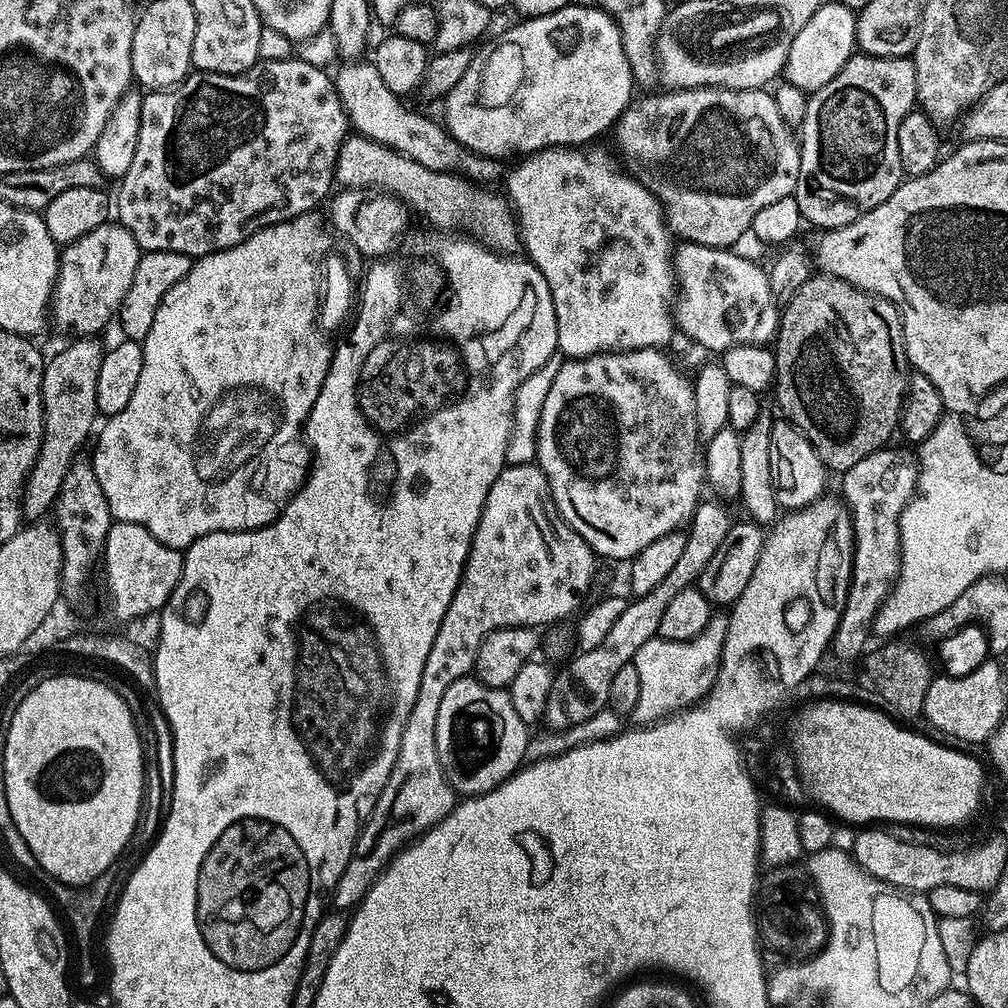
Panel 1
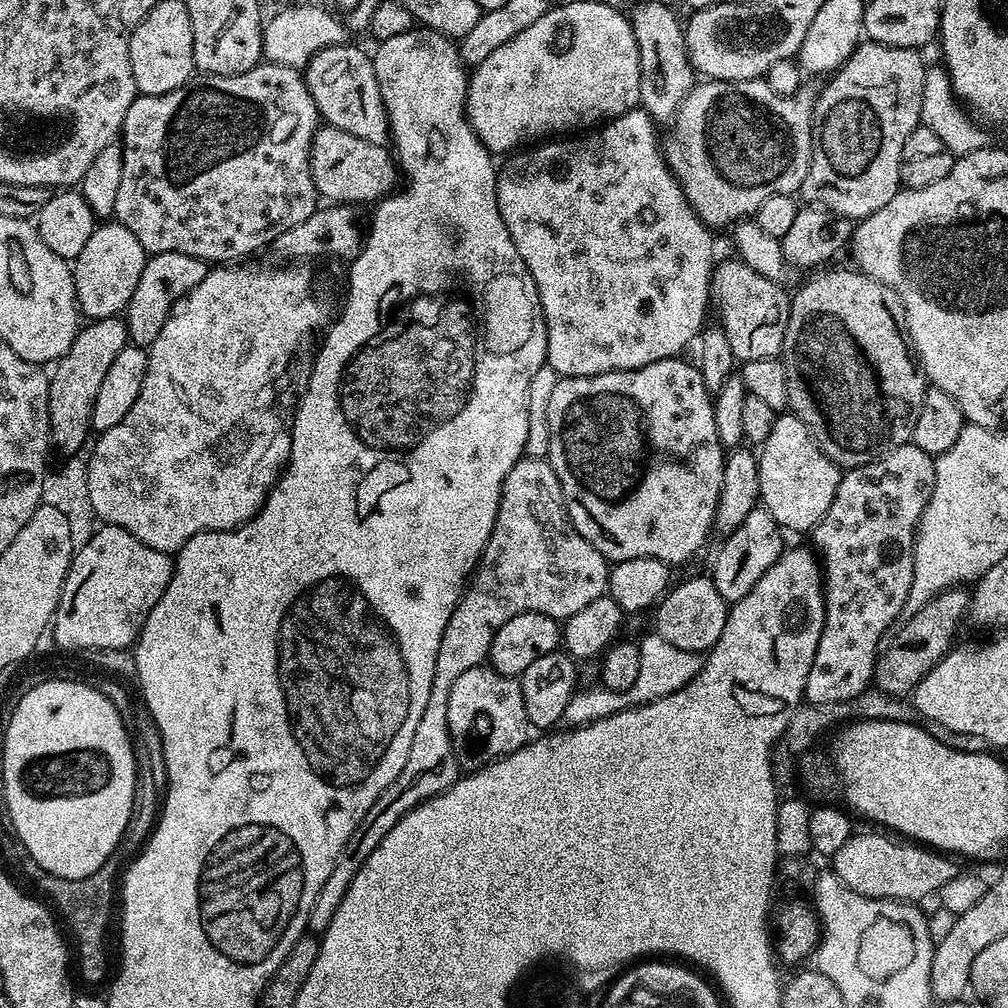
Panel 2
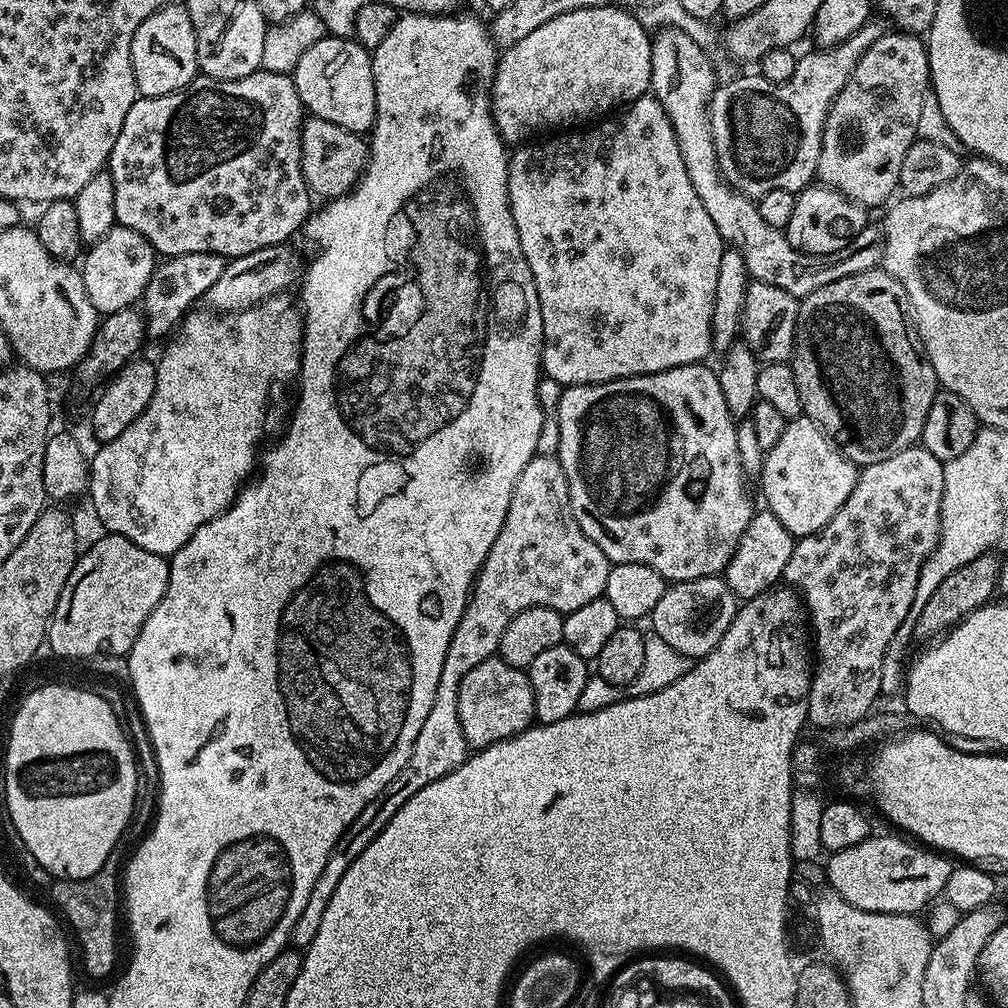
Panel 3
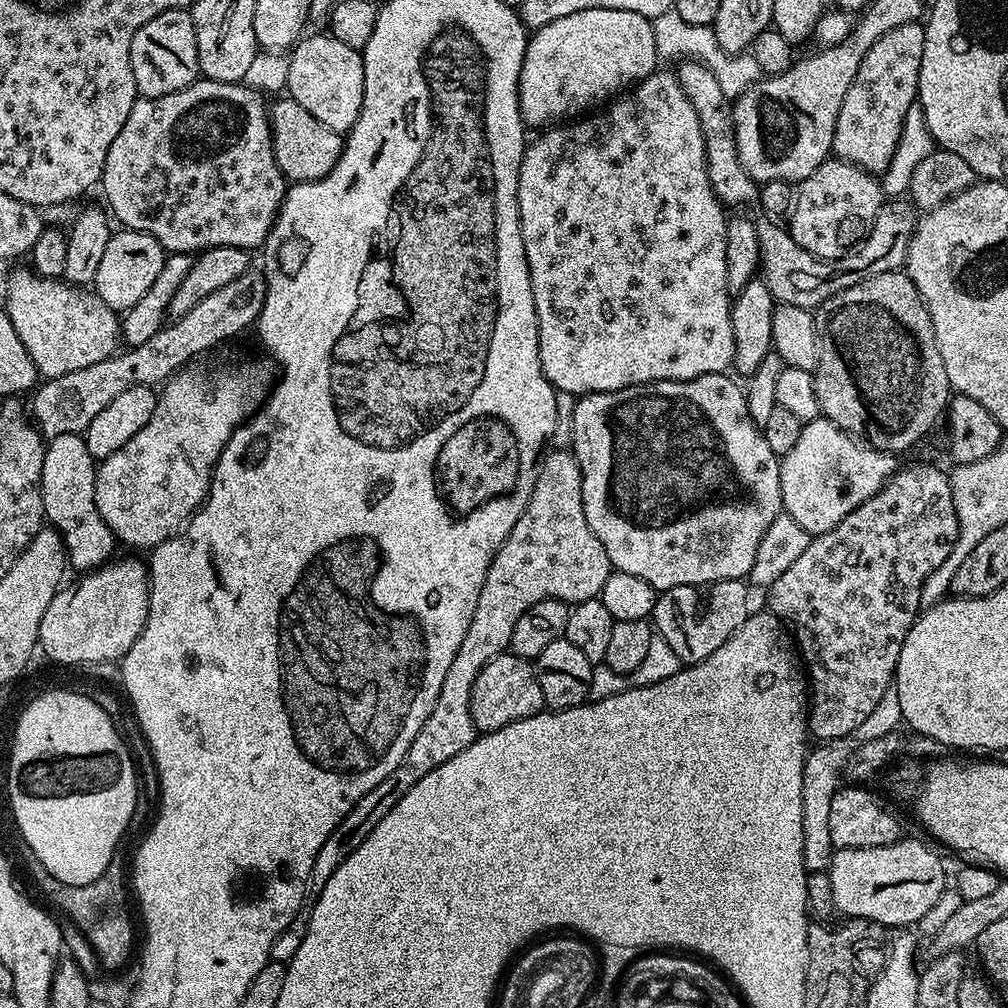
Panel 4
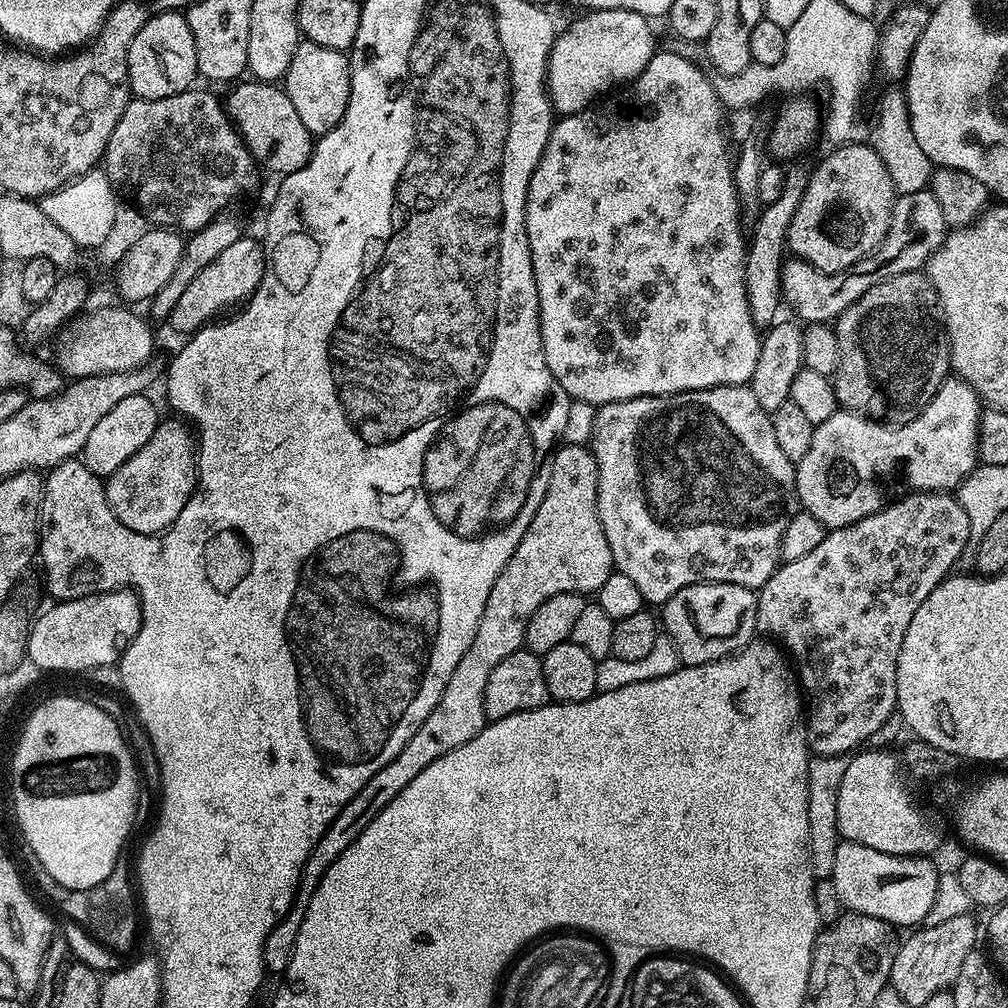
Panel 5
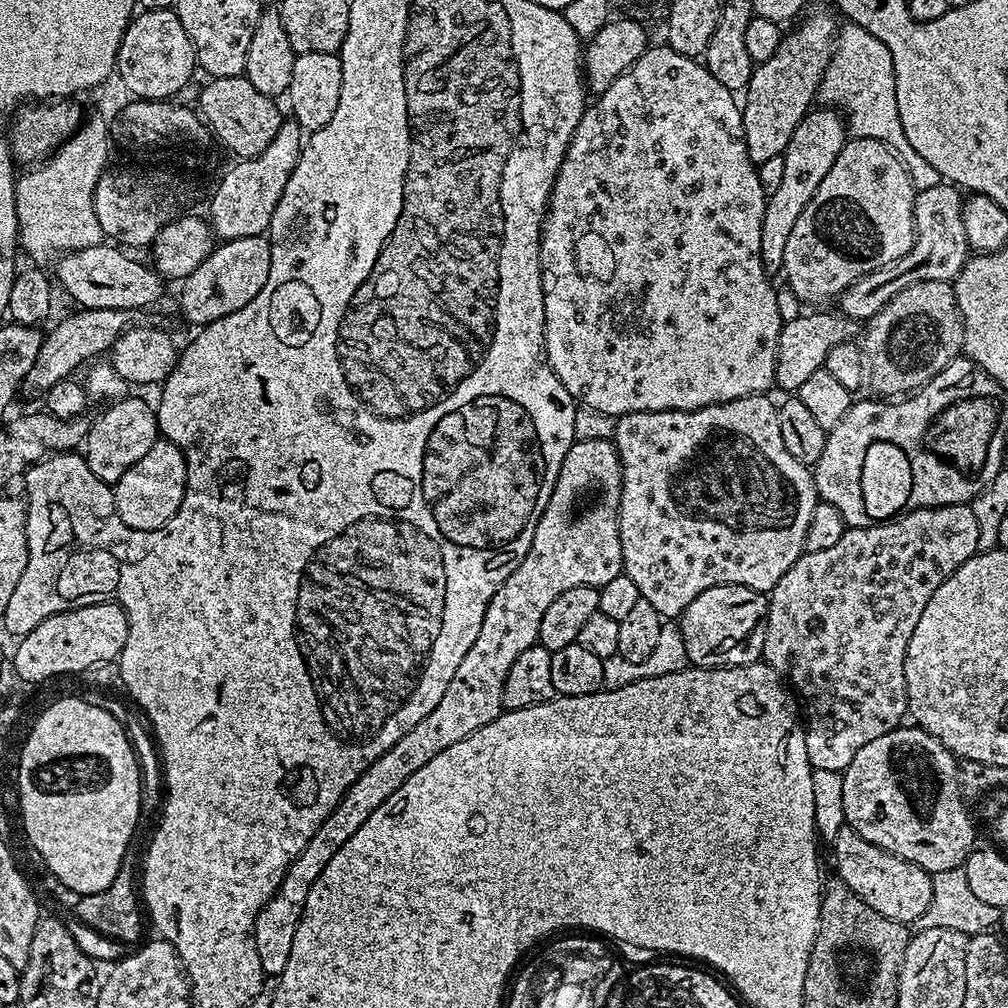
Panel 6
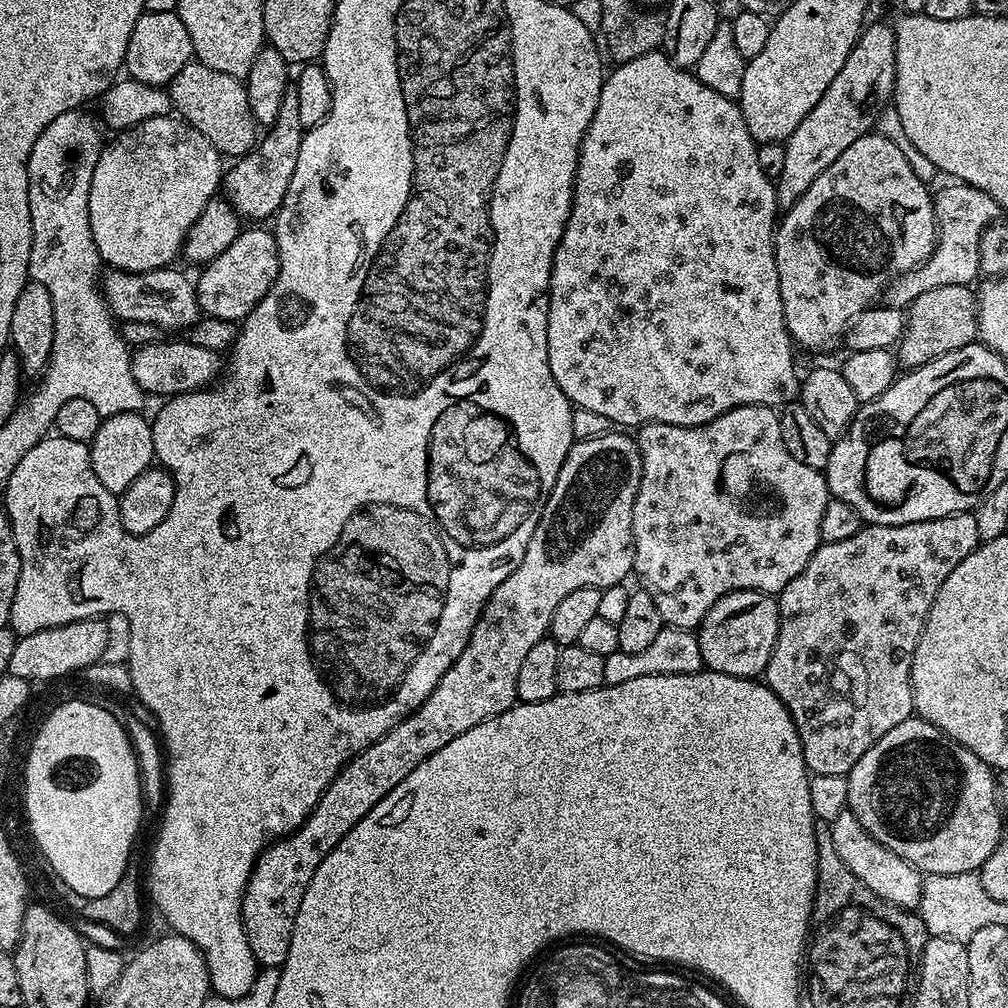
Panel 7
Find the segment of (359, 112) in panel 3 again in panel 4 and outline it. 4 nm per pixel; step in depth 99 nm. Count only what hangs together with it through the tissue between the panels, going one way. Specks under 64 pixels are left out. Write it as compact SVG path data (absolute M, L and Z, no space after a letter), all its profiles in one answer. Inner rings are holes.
M331 34L324 36L305 35L296 41L287 57L289 76L286 92L291 99L298 102L298 106L306 106L322 126L330 126L330 130L347 134L358 122L358 114L362 110L362 90L364 89L364 58L361 49L346 46L346 42L338 42Z

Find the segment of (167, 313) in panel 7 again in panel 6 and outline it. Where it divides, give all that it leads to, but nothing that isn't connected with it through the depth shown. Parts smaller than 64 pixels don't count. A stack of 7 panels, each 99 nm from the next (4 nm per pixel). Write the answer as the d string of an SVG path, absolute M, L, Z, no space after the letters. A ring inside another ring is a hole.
M101 242L77 252L63 253L55 265L55 267L57 266L56 274L60 278L61 286L68 291L69 298L77 300L80 308L97 308L98 310L143 308L148 310L153 307L151 304L159 302L166 280L155 268L149 266L145 261L144 265L142 261L135 260L132 256L135 255L129 254L123 247L117 246L115 243Z

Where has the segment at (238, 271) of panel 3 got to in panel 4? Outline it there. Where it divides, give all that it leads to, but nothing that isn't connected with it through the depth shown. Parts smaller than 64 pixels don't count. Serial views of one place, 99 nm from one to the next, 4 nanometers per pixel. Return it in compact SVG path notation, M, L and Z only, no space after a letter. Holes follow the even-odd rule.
M246 271L234 278L234 282L226 282L222 290L206 294L206 298L202 298L194 310L187 312L181 320L158 329L154 338L142 342L142 346L131 346L124 350L128 352L121 351L102 362L94 362L94 366L45 379L31 393L31 419L48 438L62 434L82 434L90 422L98 418L98 414L102 414L102 410L106 410L106 406L110 406L118 394L130 390L130 386L163 385L191 361L188 360L191 356L200 356L207 348L223 340L232 340L247 328L249 331L260 316L267 289L268 282L264 279L263 271Z

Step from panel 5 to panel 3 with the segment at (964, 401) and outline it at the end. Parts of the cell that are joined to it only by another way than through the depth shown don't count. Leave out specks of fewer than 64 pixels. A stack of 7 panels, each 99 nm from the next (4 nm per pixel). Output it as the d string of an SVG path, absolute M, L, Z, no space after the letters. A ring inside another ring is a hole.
M801 414L785 423L782 438L766 453L758 483L764 487L767 511L775 514L793 538L799 538L814 536L828 525L842 502L850 498L857 475L857 465L844 457L810 417Z

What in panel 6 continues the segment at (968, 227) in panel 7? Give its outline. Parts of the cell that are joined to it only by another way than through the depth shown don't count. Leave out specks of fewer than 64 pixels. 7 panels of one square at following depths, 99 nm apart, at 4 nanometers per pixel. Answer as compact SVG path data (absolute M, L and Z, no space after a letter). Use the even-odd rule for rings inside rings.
M947 182L919 189L914 202L914 222L916 237L906 255L893 264L866 274L861 280L855 280L838 297L838 308L844 315L857 322L866 322L871 316L878 314L878 310L882 310L882 306L886 306L886 302L890 302L894 294L906 290L906 286L914 286L914 282L955 281L956 275L964 269L964 263L970 255L961 189Z

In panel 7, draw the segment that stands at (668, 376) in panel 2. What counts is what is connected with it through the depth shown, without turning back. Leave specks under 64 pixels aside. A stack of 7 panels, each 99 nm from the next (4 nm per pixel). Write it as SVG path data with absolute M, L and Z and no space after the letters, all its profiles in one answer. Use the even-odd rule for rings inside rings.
M743 404L740 408L730 410L718 418L698 426L674 426L673 424L641 424L634 439L642 458L642 478L638 486L638 494L634 498L634 518L632 519L632 537L634 538L634 576L640 579L639 587L654 598L654 606L658 606L658 614L662 614L665 625L670 628L699 629L706 618L710 606L731 592L738 590L754 590L779 594L810 562L822 541L822 518L826 514L826 506L830 499L828 481L825 473L818 468L802 466L802 462L790 455L790 450L782 446L782 430L780 417L775 407L767 404Z

